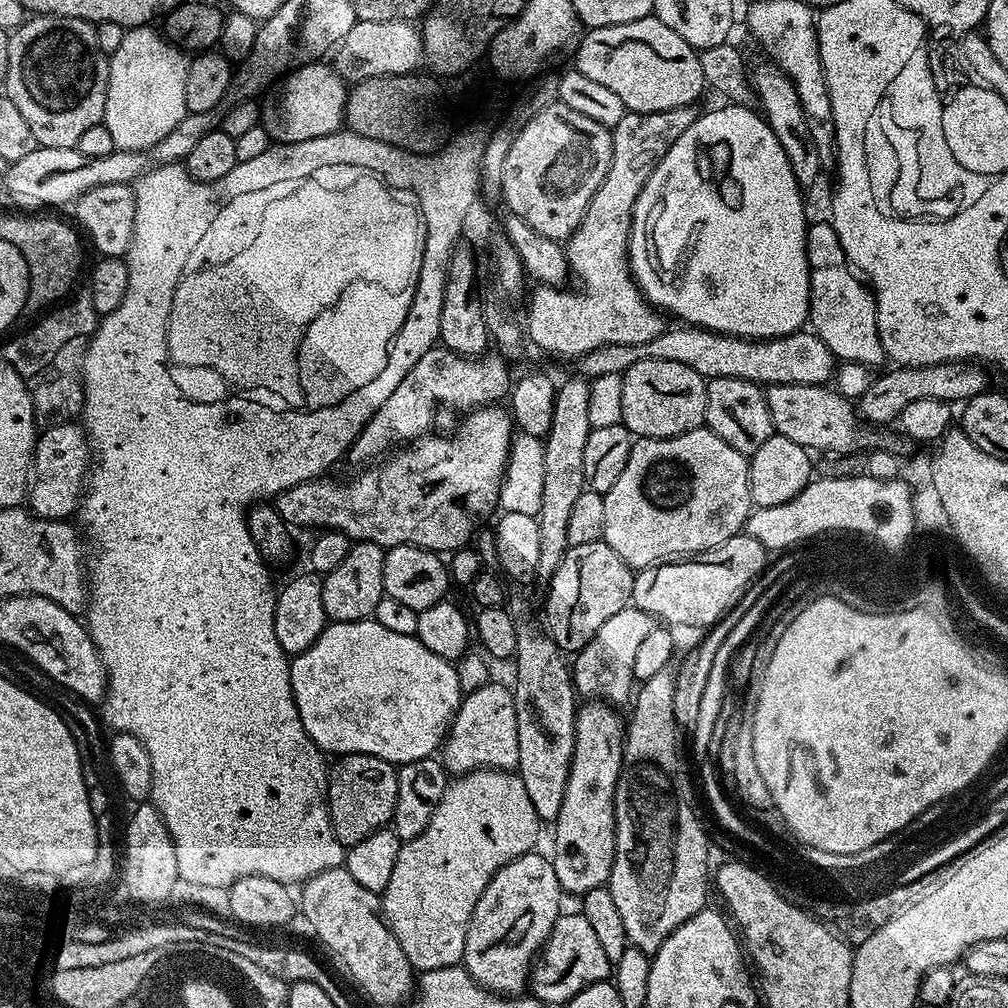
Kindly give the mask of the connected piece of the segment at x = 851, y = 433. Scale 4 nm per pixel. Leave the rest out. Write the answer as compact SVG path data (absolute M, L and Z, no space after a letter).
M773 384L767 389L766 395L773 429L779 435L790 438L790 442L798 442L798 446L809 449L813 453L856 452L859 448L875 450L885 447L886 441L884 441L883 434L880 433L883 431L872 426L865 426L858 415L857 405L836 391L835 387L822 384Z

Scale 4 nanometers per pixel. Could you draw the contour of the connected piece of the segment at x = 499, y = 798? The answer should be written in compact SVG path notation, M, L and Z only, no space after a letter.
M479 768L473 772L457 775L449 783L448 789L442 794L442 798L426 826L426 830L422 830L422 834L418 834L418 838L401 843L398 850L398 862L394 862L394 871L390 874L390 882L386 882L386 890L382 894L383 921L394 934L394 938L398 938L398 946L402 946L402 954L406 954L406 958L412 963L413 969L420 972L429 972L439 968L455 968L463 961L466 930L470 926L474 906L478 906L478 898L482 898L482 890L486 890L490 878L494 878L496 871L502 866L506 866L506 862L531 852L537 847L536 839L540 836L540 827L542 827L540 816L535 812L533 803L530 802L522 778L515 771L499 768Z

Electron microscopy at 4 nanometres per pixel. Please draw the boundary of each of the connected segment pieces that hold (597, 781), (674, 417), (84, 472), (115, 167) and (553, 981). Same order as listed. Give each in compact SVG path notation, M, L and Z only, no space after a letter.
M588 702L576 714L574 742L569 780L565 797L554 821L556 853L550 859L554 874L558 874L561 893L573 892L576 898L584 893L603 888L610 878L616 845L614 818L614 790L624 757L626 724L615 707L607 702Z
M639 360L622 373L621 424L636 438L674 438L704 424L708 385L682 362L665 360Z
M76 422L45 427L36 437L36 451L32 454L32 475L26 497L32 515L47 520L68 520L79 509L86 491L86 477L90 472L90 445L81 425Z
M37 146L25 154L23 158L11 161L7 165L8 173L4 176L3 187L9 192L33 200L42 200L46 206L53 204L71 205L86 190L94 190L94 186L107 184L131 185L149 167L147 155L143 151L117 150L106 154L106 158L86 158L77 148L42 148Z
M562 914L557 918L530 969L531 995L546 1006L563 1006L586 986L605 983L614 972L614 966L606 958L590 922L586 922L583 914L575 915Z

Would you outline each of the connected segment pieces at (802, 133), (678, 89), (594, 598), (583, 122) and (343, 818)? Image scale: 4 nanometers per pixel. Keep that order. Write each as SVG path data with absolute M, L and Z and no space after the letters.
M772 62L760 64L750 72L753 90L756 92L759 111L768 121L770 130L782 142L782 150L786 150L786 158L790 158L790 170L794 170L794 178L801 189L808 187L820 176L820 171L825 167L822 158L818 158L818 146L814 146L814 138L810 134L810 126L806 122L806 114L802 110L802 102L798 98L798 90L792 84L783 69Z
M655 14L638 18L638 22L589 28L575 45L575 52L575 71L586 74L586 78L591 78L601 86L607 86L613 94L618 94L625 109L630 112L665 112L687 108L695 105L695 100L706 91L699 51L689 46L681 36L674 34L674 30L670 30L670 26L666 26L666 22L662 22Z
M605 540L586 542L583 546L571 546L562 558L558 570L554 570L552 579L547 581L548 597L544 600L544 616L548 619L546 632L564 654L575 654L598 634L598 629L618 610L632 604L632 587L636 581L634 570Z
M559 102L549 104L520 127L514 146L510 146L510 154L506 154L506 170L500 187L502 201L511 215L522 218L526 226L542 234L544 239L567 241L582 222L590 206L590 198L594 198L598 186L602 186L610 170L611 157L612 133L609 129L594 122L594 118L586 118L586 114L578 114L578 110L570 110L570 106Z
M350 754L331 761L328 769L328 813L334 834L345 849L352 848L362 838L370 838L380 828L391 825L394 806L398 802L397 765L370 754Z

